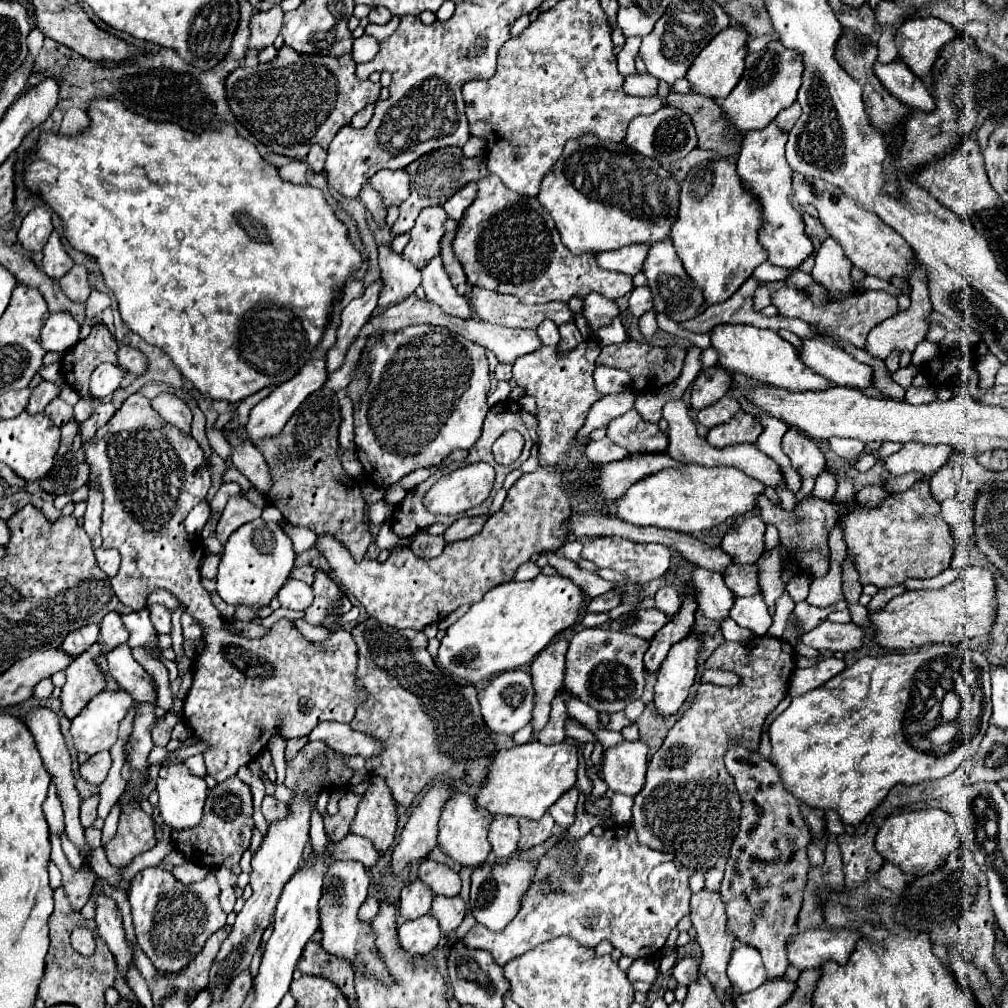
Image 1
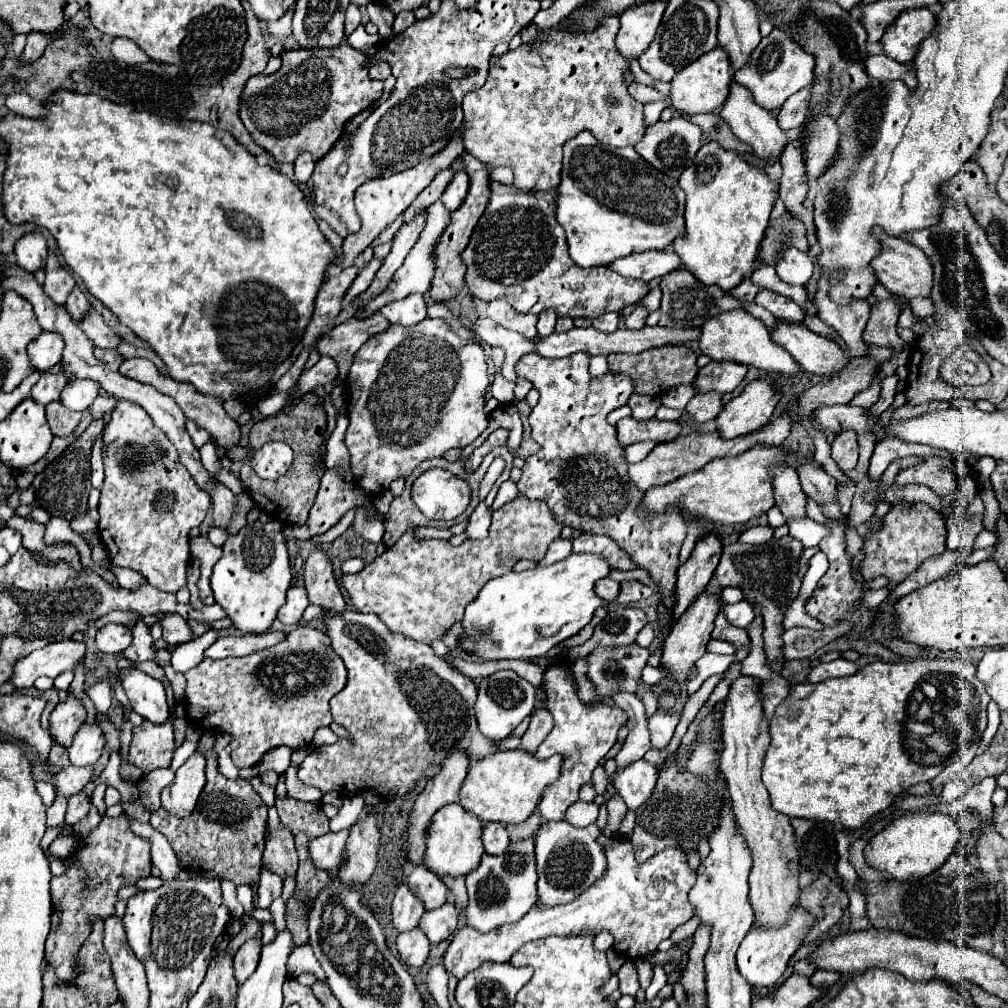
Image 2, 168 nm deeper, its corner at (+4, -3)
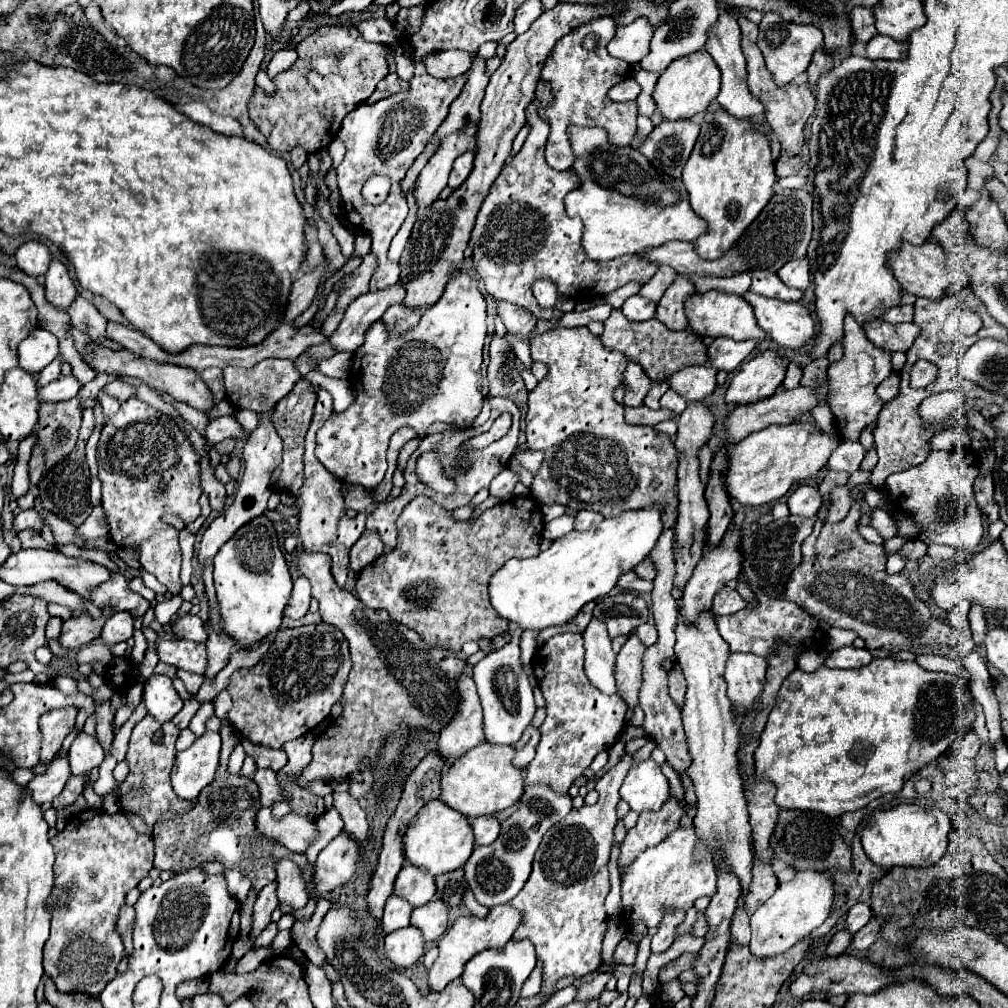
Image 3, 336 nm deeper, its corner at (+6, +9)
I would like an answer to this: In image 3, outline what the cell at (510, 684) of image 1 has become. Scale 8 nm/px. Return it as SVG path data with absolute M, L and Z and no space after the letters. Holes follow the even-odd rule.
M509 625L509 633L511 633L511 641L503 649L483 657L473 667L473 679L475 679L475 685L477 685L477 691L481 697L481 705L483 705L485 741L499 743L499 745L515 745L537 711L529 679L521 669L519 625Z

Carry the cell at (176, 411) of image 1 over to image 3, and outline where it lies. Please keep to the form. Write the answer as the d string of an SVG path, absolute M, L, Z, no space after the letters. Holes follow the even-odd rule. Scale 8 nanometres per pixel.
M233 415L209 421L209 425L205 429L205 435L207 435L207 443L209 445L221 443L223 439L241 439L241 441L247 441L247 437L249 437L249 433L239 425L239 421Z

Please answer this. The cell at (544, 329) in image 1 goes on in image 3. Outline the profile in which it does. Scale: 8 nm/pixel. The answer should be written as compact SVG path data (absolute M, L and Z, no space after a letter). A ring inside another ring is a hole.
M539 279L535 281L535 285L531 285L531 291L537 299L537 303L543 307L543 309L549 309L555 305L555 299L557 299L557 287L553 281L547 281L547 279Z

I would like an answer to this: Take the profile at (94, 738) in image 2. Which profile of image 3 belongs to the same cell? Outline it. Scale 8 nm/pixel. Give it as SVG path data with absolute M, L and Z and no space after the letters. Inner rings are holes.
M79 733L69 749L69 767L71 775L87 775L91 769L99 767L105 753L103 747L99 745L97 737L91 737L87 733Z

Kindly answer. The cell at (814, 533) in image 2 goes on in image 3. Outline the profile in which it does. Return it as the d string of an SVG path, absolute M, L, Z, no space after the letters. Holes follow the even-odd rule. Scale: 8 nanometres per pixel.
M859 524L858 529L859 529L860 535L867 541L878 545L883 545L884 539L871 526L864 526Z

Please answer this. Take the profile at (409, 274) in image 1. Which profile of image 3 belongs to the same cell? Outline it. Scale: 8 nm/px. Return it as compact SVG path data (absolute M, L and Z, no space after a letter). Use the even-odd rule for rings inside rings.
M393 305L387 309L381 321L383 325L387 325L391 337L401 337L403 333L409 333L409 329L413 329L419 323L421 315L423 309L407 309L405 305Z

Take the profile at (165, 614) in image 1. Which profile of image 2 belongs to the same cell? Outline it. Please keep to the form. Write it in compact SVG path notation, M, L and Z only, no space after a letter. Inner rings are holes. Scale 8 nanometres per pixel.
M165 613L165 617L159 621L163 629L163 641L167 645L181 645L191 641L191 631L187 627L187 621L177 613Z

